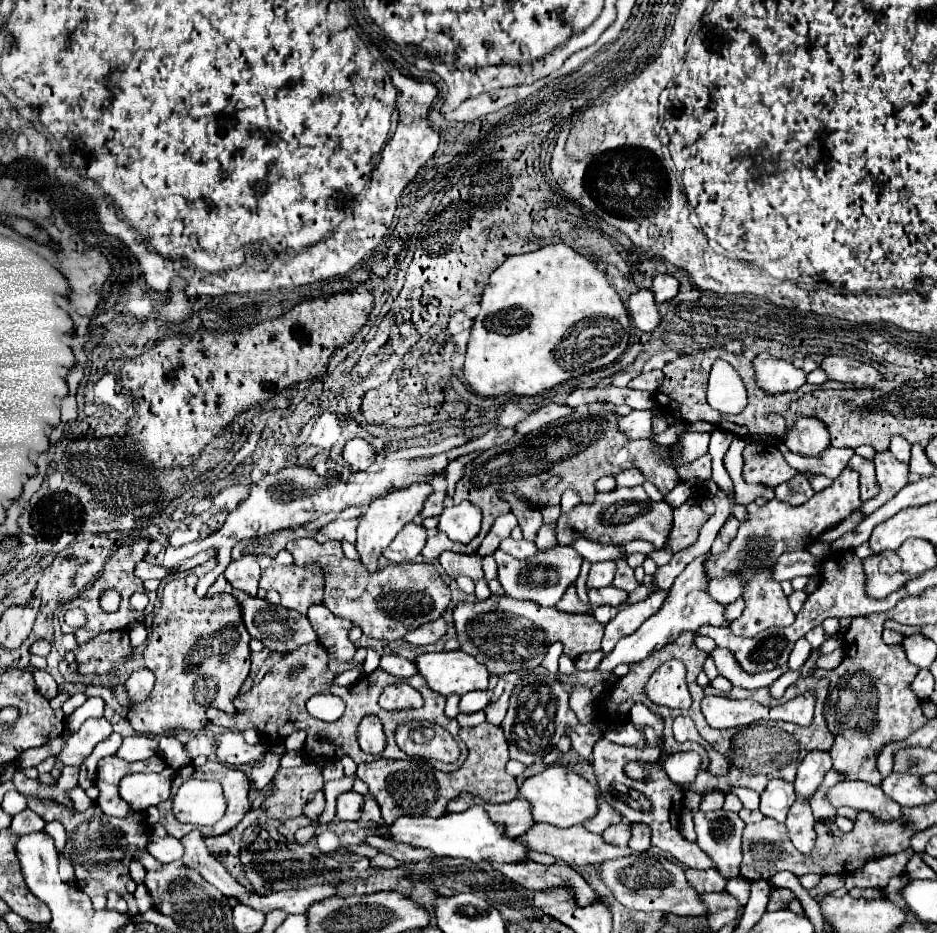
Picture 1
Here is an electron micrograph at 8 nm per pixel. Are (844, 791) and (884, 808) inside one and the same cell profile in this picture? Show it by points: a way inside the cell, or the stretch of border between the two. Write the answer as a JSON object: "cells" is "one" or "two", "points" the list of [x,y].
{"cells":"one","points":[[865,799]]}

